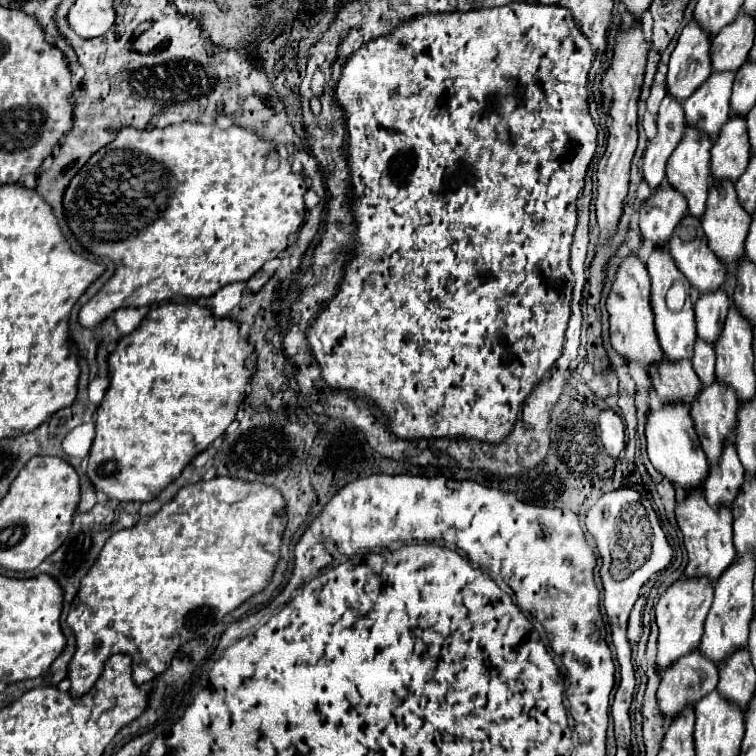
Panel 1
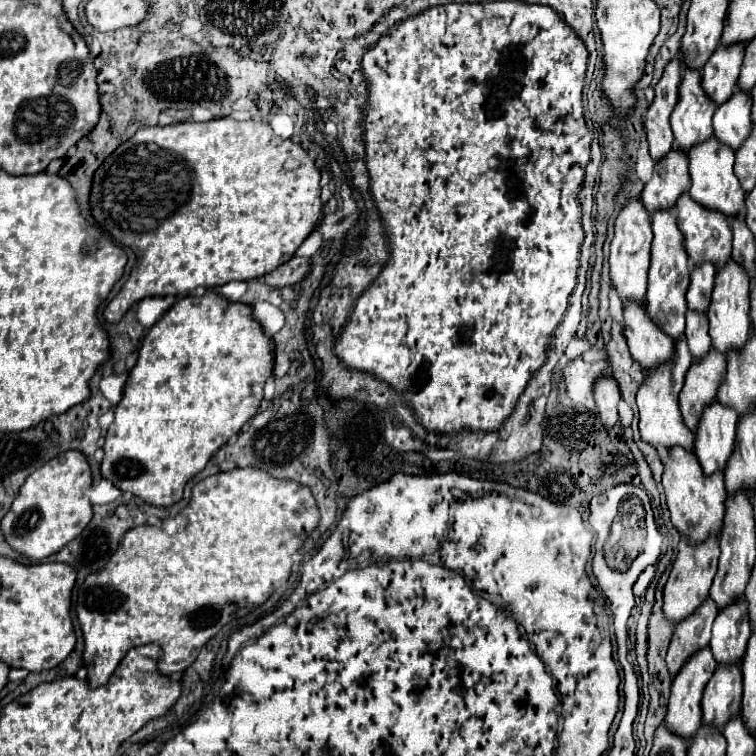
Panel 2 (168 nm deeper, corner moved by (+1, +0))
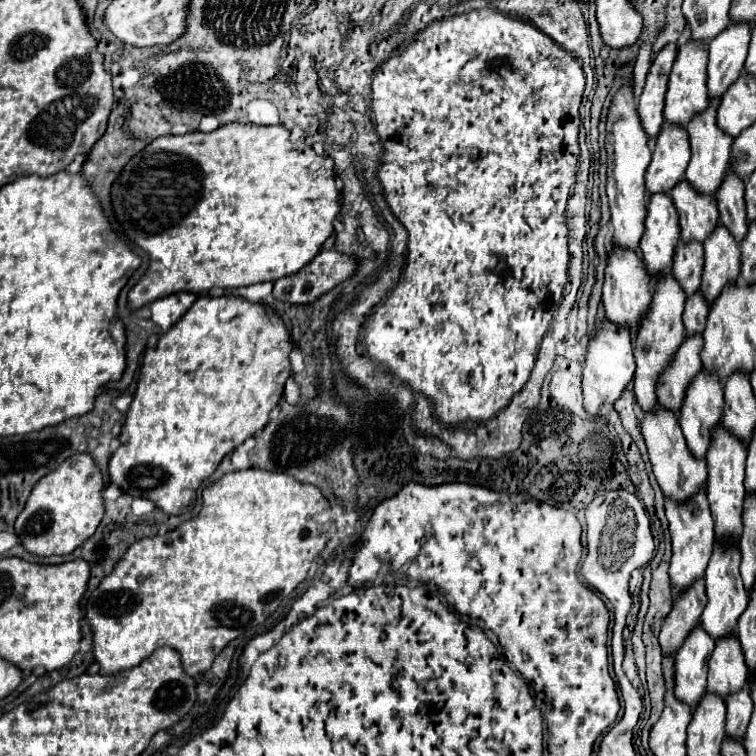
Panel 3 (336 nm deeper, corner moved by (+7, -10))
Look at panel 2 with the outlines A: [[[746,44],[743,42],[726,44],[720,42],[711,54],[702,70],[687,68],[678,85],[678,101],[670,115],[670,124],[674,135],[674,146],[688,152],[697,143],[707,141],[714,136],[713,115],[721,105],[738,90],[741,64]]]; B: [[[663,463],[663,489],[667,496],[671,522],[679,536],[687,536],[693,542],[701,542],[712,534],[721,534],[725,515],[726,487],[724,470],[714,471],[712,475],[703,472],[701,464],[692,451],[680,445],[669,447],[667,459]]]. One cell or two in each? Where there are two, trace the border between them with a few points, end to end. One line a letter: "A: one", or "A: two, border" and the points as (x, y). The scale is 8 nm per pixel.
A: two, border (702, 70), (702, 89), (717, 105)
B: one

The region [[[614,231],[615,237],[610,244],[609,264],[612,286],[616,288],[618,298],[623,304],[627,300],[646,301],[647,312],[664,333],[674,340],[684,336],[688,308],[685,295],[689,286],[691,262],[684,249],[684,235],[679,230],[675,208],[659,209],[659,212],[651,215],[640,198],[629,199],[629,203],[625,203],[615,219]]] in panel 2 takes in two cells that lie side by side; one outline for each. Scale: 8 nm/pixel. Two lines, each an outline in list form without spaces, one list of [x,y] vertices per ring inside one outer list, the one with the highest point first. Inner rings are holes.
[[[629,199],[625,203],[618,217],[615,219],[613,241],[610,244],[610,274],[612,286],[618,292],[618,298],[623,304],[627,300],[640,302],[644,300],[648,286],[648,272],[650,267],[650,248],[654,237],[651,214],[643,206],[641,199]]]
[[[675,208],[659,209],[659,212],[651,215],[651,223],[654,237],[650,248],[648,286],[644,301],[654,323],[676,340],[684,336],[686,327],[688,306],[685,295],[689,286],[691,262],[684,249],[684,235],[679,230]]]

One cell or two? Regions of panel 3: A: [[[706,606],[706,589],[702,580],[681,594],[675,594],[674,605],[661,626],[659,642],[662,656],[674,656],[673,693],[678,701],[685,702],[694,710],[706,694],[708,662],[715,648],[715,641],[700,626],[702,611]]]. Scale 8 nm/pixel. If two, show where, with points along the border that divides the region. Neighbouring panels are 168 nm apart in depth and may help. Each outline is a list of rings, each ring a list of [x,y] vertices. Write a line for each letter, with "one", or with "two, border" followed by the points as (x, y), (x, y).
A: two, border (699, 626), (686, 637), (675, 655)

